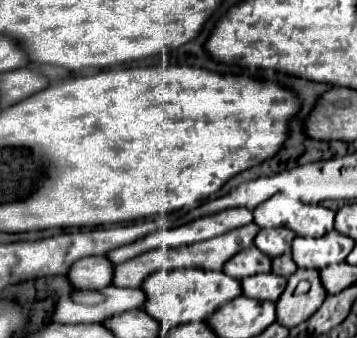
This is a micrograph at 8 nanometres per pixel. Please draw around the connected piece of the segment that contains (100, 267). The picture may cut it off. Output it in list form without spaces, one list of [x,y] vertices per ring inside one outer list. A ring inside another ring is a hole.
[[[107,256],[81,258],[77,264],[73,264],[67,276],[77,290],[81,288],[103,290],[109,284],[113,284],[113,264]]]

